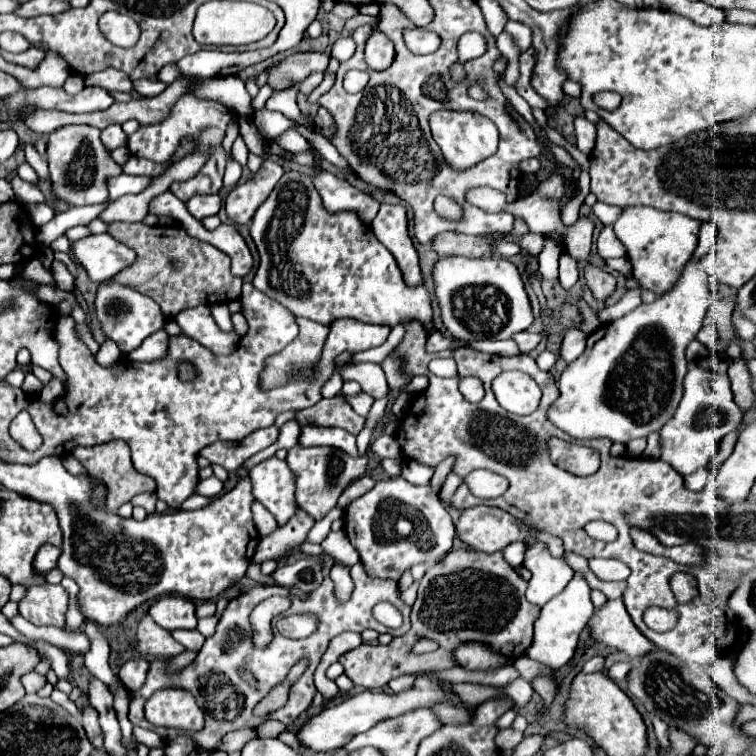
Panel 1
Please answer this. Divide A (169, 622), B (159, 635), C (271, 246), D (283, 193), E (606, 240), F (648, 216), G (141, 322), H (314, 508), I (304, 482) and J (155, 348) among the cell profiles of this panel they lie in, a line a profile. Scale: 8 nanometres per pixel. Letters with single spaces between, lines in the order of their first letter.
A
B
C D
E
F
G
H I
J

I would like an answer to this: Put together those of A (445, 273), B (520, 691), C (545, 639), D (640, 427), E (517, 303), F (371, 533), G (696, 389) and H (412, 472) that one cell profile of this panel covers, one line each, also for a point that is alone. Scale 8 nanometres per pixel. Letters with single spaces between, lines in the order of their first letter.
A E
B
C
D
F
G
H

